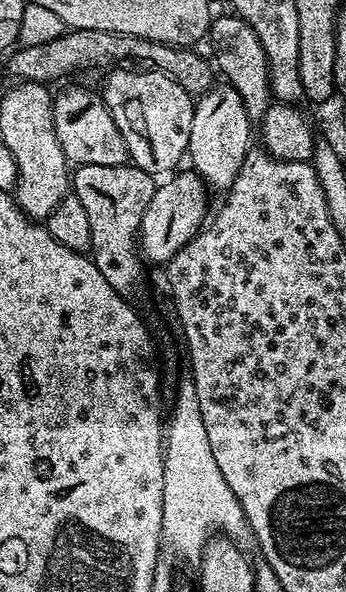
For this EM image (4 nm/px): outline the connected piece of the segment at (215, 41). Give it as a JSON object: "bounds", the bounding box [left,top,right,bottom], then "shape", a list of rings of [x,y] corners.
{"bounds":[210,16,274,120],"shape":[[[239,16],[231,17],[217,17],[211,23],[210,39],[212,38],[212,50],[216,53],[214,66],[219,73],[220,70],[224,73],[223,81],[235,88],[238,96],[242,96],[242,104],[246,104],[248,117],[259,120],[264,117],[266,108],[274,101],[268,79],[266,52],[262,52],[262,44],[258,44],[258,36],[254,36],[254,32],[247,24]]]}

